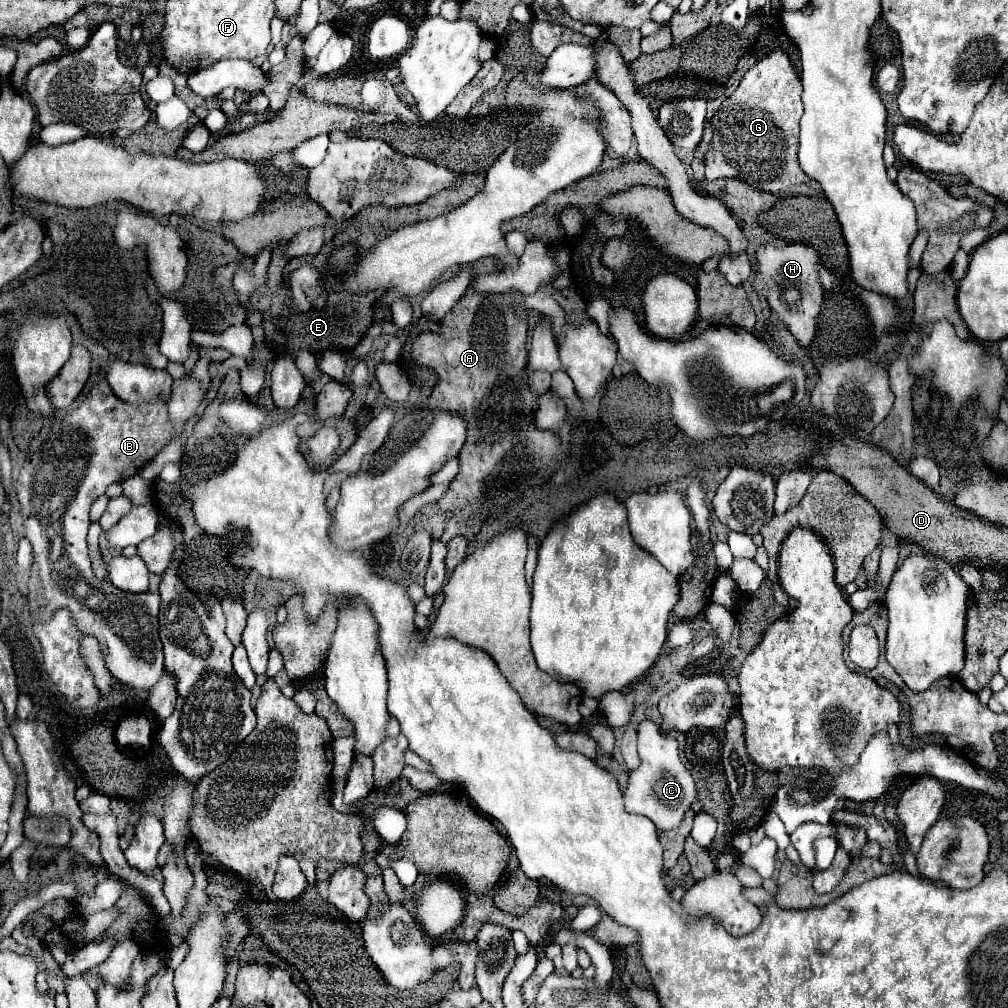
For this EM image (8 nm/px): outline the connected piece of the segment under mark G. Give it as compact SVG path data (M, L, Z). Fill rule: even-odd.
M776 49L760 63L756 63L740 81L738 89L720 105L716 115L712 117L712 143L704 155L706 165L706 181L716 179L740 179L754 189L762 189L768 193L782 193L794 185L816 187L816 183L806 177L798 165L798 123L802 117L802 101L800 101L802 85L800 77L790 65L790 59L784 51Z

